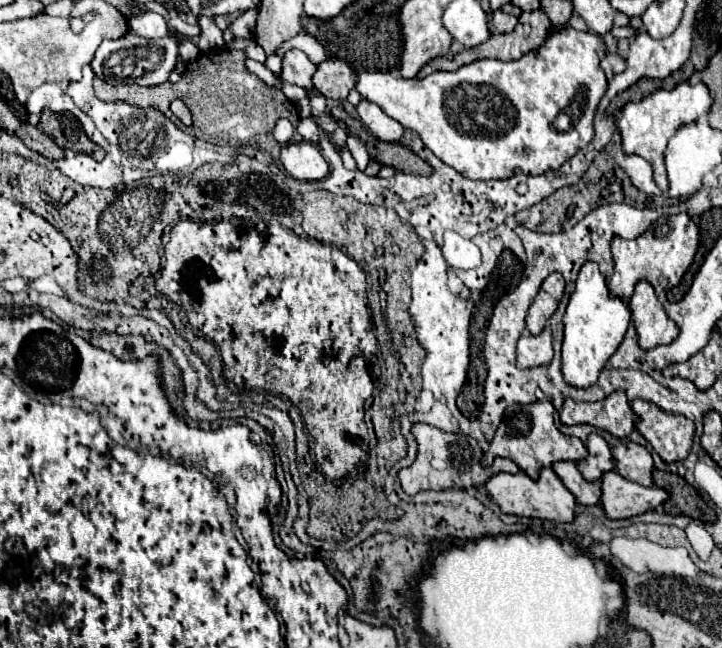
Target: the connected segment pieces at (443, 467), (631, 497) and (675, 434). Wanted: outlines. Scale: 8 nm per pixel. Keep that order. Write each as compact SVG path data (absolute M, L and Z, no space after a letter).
M415 424L413 426L413 434L415 434L415 440L419 444L417 460L415 460L415 464L411 468L405 468L405 470L399 472L401 486L403 486L403 490L407 494L417 494L417 492L423 492L423 490L447 490L447 488L467 490L467 488L479 488L491 476L495 476L499 472L509 472L509 474L519 474L521 472L517 468L517 464L513 464L513 460L507 460L507 458L495 458L493 466L483 466L481 464L483 450L469 436L441 432L439 428L429 426L429 424Z
M605 472L601 484L603 484L601 506L607 518L611 520L623 520L643 514L647 510L655 510L669 498L669 494L663 488L657 486L645 488L641 484L623 478L617 472Z
M633 400L631 408L637 414L635 428L649 440L663 462L681 462L687 458L695 434L691 420L667 414L647 400Z

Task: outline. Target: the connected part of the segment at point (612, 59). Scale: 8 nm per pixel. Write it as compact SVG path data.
M607 54L603 60L601 60L601 68L607 76L607 80L611 80L615 74L621 74L625 70L625 62L623 58L619 58L617 54Z

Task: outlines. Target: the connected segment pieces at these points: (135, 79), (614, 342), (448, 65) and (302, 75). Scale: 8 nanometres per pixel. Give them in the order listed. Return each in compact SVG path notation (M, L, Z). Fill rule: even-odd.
M125 34L119 40L103 40L93 58L93 72L109 84L139 84L157 86L167 82L179 58L179 42L183 34L167 34L159 40L145 40L135 34Z
M587 262L577 276L577 288L575 288L575 292L567 304L567 312L563 316L565 338L563 338L561 372L563 372L565 382L573 388L593 386L597 382L601 370L605 368L607 360L619 348L629 322L631 322L631 312L625 306L625 302L609 296L609 288L605 284L603 274L599 272L599 266L593 262Z
M541 10L523 12L523 14L519 16L519 24L515 26L515 32L511 32L511 34L495 34L495 36L491 36L487 42L483 42L483 44L479 44L479 46L475 46L475 48L467 48L467 50L455 54L453 58L447 58L447 56L433 58L433 60L423 68L423 72L431 72L431 70L453 72L453 70L457 70L457 68L461 68L461 66L465 66L465 64L471 64L471 62L475 62L475 60L481 60L481 58L517 60L517 58L521 58L525 52L539 48L539 46L549 38L549 34L551 34L551 22L549 22L549 18L545 16L545 12L541 12Z
M289 50L283 56L283 68L281 68L281 76L297 86L303 88L311 88L311 76L315 74L317 66L305 56L305 52L301 50Z

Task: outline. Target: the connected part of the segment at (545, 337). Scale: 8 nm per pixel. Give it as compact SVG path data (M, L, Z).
M545 328L541 334L523 334L517 342L517 368L529 370L547 366L553 360L553 346L551 346L551 328Z

